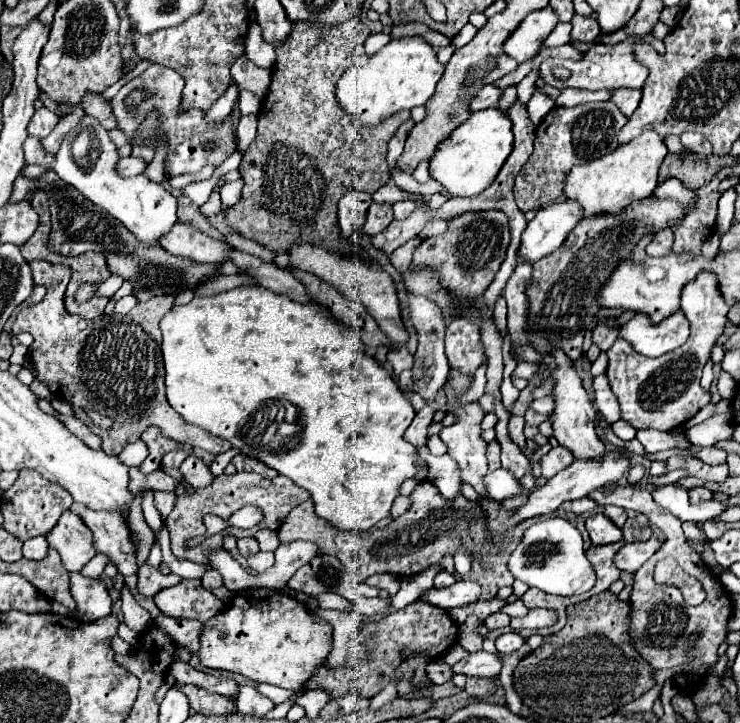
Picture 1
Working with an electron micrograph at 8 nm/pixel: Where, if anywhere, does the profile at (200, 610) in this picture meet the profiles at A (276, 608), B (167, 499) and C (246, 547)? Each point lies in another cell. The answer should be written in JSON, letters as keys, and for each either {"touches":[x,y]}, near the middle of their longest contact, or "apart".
{"A":{"touches":[214,615]},"B":"apart","C":"apart"}

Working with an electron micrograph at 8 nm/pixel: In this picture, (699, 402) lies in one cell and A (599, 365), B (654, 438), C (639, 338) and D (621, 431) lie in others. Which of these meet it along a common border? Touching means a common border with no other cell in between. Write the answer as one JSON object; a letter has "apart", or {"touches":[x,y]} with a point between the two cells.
{"A":{"touches":[607,362]},"B":{"touches":[654,429]},"C":{"touches":[662,353]},"D":{"touches":[629,423]}}

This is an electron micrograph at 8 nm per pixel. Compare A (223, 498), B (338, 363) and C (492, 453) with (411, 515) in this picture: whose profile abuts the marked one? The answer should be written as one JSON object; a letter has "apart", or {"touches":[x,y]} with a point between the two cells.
{"A":{"touches":[290,511]},"B":{"touches":[331,523]},"C":"apart"}

